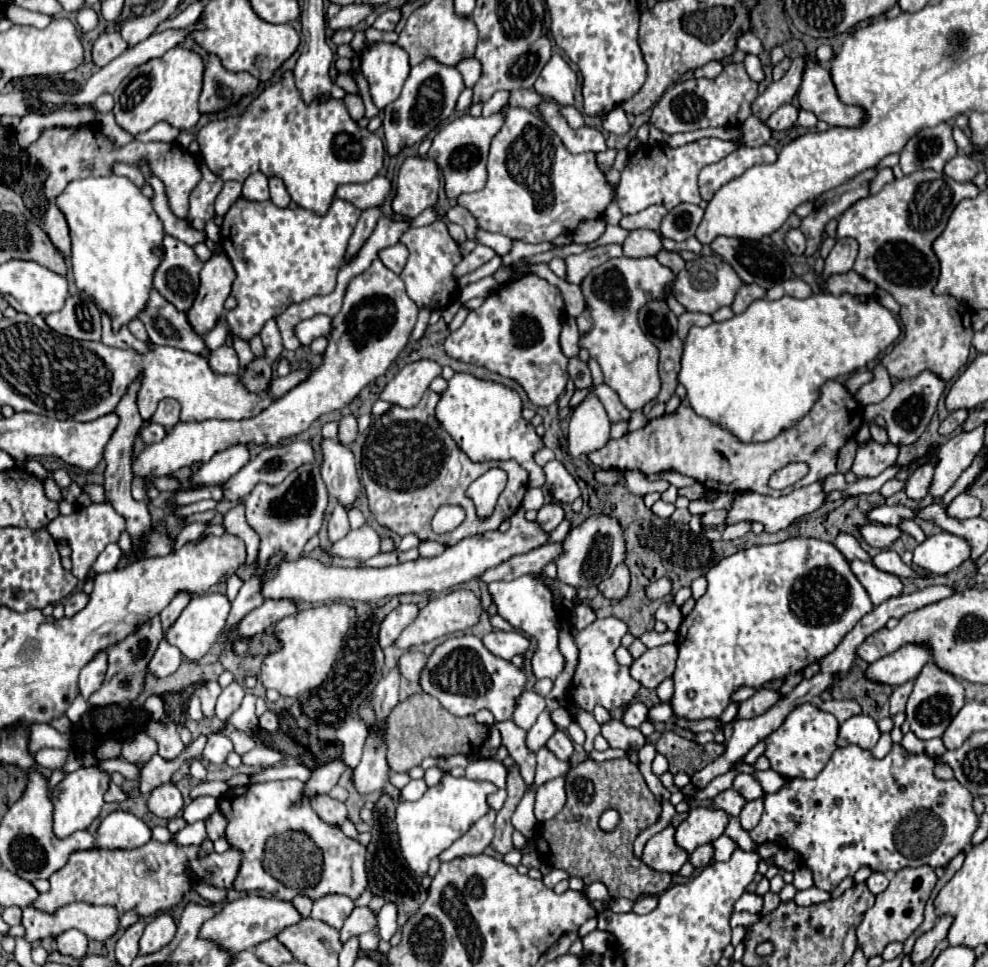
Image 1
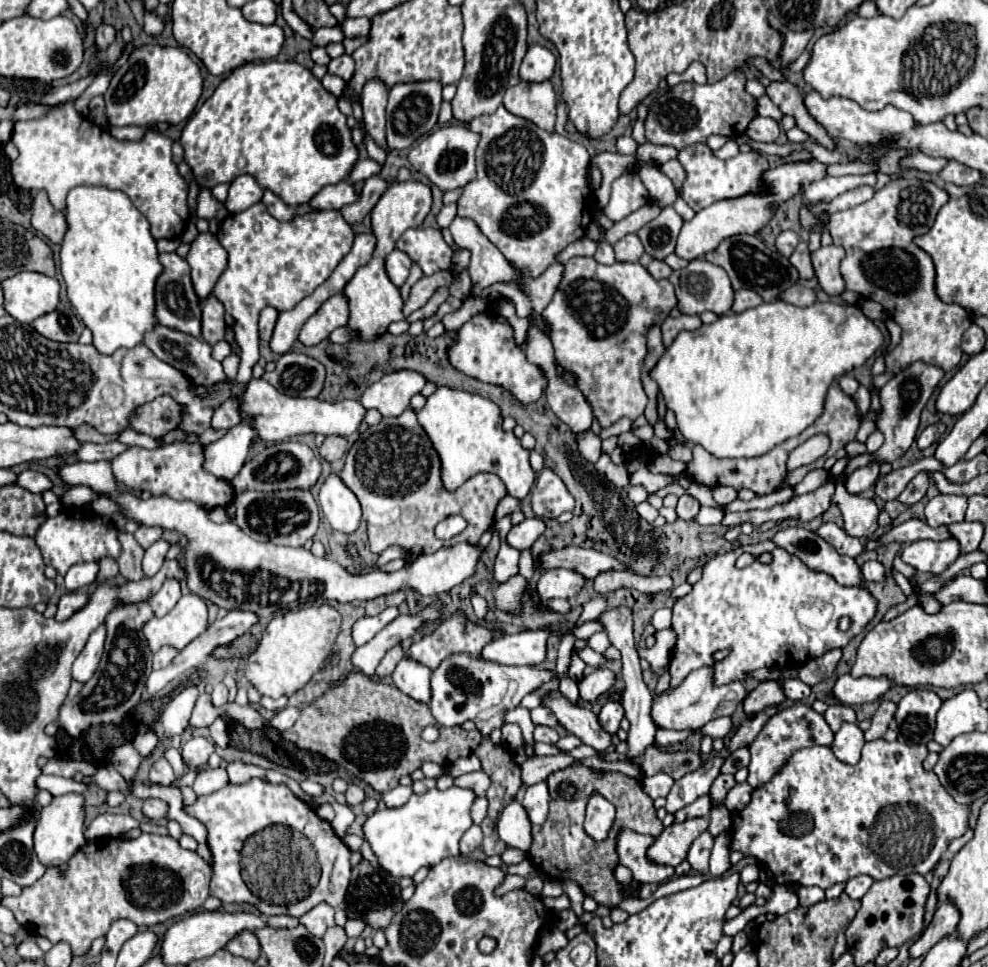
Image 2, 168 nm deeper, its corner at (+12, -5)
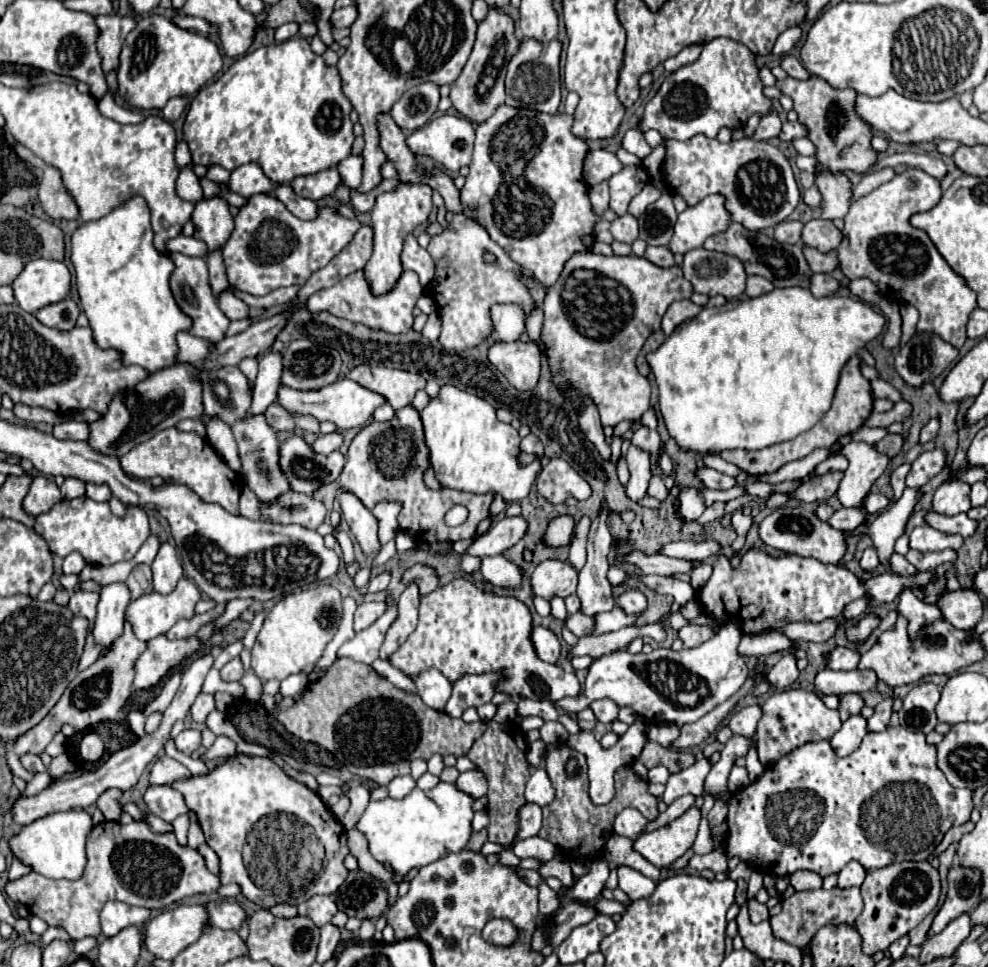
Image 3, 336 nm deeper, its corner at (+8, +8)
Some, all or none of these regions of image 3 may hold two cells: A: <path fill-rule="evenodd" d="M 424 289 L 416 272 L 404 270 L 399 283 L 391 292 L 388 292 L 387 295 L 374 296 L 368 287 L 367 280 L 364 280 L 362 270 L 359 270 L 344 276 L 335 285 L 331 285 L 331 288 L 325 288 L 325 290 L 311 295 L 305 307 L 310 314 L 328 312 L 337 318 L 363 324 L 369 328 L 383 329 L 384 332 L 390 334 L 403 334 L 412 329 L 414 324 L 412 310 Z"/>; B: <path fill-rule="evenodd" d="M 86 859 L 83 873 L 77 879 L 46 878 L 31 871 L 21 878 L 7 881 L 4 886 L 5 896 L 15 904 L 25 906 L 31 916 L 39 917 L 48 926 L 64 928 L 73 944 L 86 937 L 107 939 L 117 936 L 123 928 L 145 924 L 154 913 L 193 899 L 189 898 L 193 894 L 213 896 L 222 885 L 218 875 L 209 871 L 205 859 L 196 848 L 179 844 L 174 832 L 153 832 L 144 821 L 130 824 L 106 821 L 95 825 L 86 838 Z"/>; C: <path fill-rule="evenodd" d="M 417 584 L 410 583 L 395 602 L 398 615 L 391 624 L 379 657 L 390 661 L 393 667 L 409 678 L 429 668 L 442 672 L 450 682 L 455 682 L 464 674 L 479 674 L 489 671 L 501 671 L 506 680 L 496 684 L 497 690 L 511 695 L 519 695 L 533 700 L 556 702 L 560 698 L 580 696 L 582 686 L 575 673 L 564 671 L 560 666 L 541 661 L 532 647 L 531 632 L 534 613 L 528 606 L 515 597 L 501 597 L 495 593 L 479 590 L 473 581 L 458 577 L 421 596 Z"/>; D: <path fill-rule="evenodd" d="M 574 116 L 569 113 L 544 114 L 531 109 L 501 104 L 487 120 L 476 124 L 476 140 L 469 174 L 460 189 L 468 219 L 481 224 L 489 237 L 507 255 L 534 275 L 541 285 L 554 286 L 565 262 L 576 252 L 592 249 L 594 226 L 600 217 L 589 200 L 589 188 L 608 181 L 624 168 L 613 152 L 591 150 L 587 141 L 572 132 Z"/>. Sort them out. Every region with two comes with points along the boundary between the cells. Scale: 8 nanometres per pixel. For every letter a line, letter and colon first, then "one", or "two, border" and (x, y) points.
A: one
B: two, border (154, 912), (121, 900), (109, 900), (101, 908), (99, 915), (101, 937)
C: two, border (422, 596), (419, 601), (417, 623), (390, 656), (390, 660)
D: two, border (588, 150), (583, 160), (582, 175), (589, 187)

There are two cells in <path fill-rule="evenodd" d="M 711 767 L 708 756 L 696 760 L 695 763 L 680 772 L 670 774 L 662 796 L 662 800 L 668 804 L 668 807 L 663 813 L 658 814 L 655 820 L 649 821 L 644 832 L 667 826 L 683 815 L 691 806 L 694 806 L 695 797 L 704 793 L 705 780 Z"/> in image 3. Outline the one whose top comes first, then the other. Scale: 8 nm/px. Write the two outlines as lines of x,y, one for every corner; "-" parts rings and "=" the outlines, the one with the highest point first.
703,757
680,772
670,774
665,785
662,800
668,805
680,798
691,794
701,796
704,793
705,780
711,771
710,757
=
691,794
680,796
680,798
677,798
677,800
671,803
671,805
668,805
667,809
664,810
663,813
658,814
655,820
649,821
644,832
656,830
662,826
667,826
667,824
683,815
683,813
691,808
691,806
694,806
695,800
695,796

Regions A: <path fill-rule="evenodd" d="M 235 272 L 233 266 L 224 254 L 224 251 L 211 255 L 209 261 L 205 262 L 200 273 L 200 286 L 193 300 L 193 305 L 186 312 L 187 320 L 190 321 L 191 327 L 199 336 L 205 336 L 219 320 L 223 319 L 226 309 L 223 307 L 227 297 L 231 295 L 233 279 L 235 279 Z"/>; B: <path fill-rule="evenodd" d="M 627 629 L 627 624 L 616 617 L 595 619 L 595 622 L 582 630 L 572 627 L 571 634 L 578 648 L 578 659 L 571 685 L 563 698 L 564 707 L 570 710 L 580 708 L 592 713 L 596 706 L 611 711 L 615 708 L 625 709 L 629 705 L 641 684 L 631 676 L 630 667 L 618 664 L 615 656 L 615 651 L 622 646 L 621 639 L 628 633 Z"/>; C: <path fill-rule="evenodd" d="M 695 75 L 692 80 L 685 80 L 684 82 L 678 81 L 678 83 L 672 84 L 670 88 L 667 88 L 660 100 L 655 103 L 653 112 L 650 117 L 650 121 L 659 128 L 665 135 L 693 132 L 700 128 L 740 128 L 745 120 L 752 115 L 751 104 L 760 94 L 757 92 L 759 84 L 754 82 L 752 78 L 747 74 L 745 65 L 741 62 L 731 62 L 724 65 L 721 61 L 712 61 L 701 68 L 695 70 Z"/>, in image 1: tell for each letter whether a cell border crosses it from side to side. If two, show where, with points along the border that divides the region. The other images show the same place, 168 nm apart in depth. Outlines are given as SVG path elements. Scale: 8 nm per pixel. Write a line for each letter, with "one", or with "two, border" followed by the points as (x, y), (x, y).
A: one
B: one
C: two, border (724, 65), (714, 77), (694, 78)

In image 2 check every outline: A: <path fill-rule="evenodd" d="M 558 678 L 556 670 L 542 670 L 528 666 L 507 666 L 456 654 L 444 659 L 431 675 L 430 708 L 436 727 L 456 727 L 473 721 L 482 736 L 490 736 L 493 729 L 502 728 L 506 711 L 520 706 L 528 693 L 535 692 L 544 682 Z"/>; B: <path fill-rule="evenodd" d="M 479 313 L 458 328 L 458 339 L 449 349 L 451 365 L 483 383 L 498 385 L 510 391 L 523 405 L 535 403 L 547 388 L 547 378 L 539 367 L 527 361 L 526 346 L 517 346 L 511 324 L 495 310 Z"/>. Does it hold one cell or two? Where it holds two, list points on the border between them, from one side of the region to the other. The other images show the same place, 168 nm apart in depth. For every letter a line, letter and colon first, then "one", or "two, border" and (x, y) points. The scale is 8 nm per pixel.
A: one
B: one

